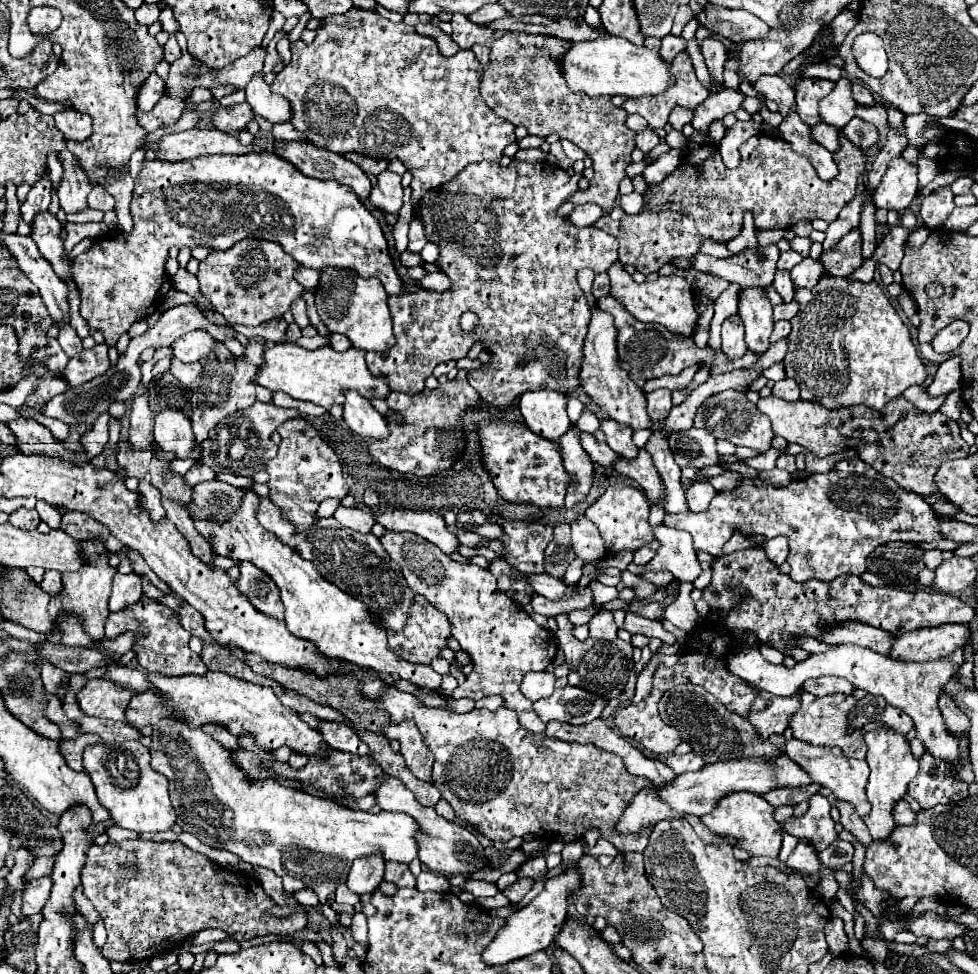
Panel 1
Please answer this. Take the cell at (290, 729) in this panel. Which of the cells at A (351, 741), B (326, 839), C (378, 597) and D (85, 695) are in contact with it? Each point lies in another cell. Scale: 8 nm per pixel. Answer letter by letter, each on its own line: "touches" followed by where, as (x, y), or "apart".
A: touches (322, 738)
B: touches (180, 721)
C: apart
D: touches (127, 706)

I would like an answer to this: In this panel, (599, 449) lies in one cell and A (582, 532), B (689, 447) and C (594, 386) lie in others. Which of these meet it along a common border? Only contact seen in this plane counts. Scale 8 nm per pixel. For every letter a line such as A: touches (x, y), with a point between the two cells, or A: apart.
A: apart
B: apart
C: apart

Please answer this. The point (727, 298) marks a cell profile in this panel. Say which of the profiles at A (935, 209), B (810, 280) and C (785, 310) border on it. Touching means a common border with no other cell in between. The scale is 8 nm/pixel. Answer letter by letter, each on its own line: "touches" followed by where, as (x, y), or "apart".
A: apart
B: apart
C: apart

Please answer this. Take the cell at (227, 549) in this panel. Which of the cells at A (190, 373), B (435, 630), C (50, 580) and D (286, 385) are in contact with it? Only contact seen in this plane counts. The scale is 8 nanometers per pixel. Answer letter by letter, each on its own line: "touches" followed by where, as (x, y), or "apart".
A: apart
B: touches (399, 655)
C: apart
D: apart

